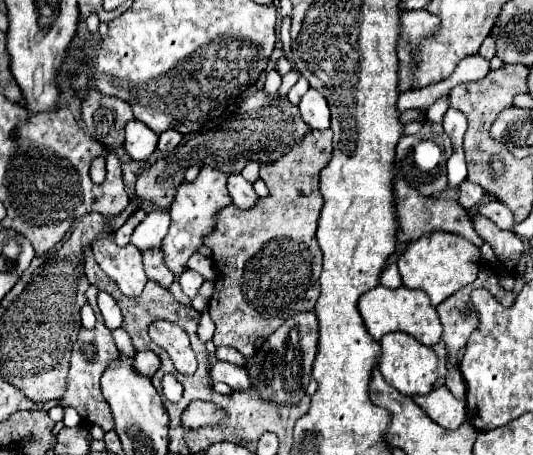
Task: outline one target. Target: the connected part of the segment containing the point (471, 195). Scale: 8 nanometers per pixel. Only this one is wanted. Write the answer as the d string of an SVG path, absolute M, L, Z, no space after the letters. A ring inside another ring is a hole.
M465 180L461 186L459 186L459 204L463 208L473 208L475 204L479 204L485 196L485 190L479 186L479 184L473 184L469 180Z

